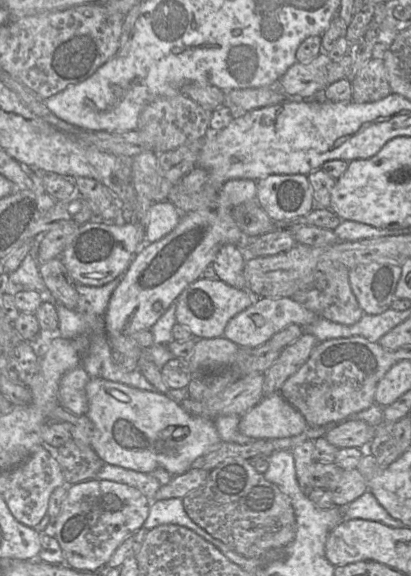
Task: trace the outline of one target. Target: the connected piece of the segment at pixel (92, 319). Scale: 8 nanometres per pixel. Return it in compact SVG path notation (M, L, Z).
M122 276L102 286L75 284L79 295L76 311L58 303L58 335L105 334L104 316L110 297L119 285Z

